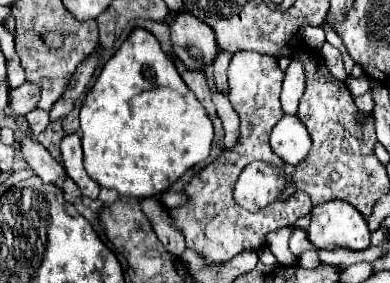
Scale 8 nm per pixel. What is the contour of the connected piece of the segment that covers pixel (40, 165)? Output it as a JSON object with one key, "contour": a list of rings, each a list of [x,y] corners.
{"contour":[[[22,137],[18,145],[24,161],[44,183],[56,183],[58,179],[66,179],[64,167],[38,141],[34,141],[32,137]]]}

